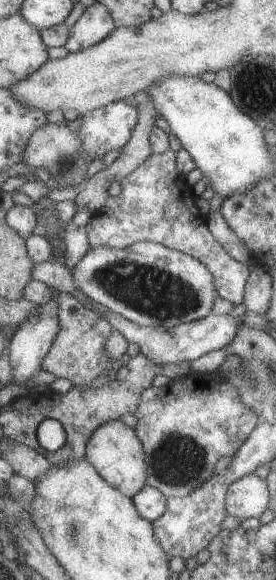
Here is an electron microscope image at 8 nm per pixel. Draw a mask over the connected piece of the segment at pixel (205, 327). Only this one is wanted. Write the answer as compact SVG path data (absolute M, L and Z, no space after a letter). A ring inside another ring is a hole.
M119 313L105 314L105 318L125 336L129 344L136 343L139 345L142 353L158 365L190 362L206 352L227 346L235 336L237 327L242 324L240 317L232 317L228 314L211 315L204 317L203 320L181 323L174 327L148 327L131 322Z

